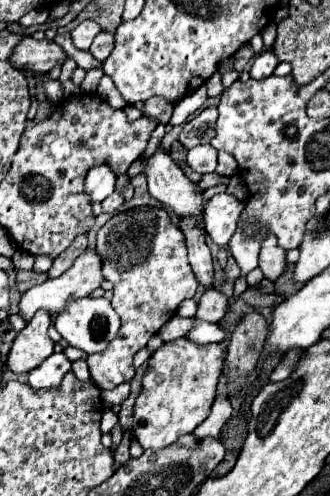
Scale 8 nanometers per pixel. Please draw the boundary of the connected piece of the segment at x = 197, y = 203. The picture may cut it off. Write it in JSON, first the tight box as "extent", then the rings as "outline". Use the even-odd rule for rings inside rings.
{"extent":[128,145,206,227],"outline":[[[162,145],[156,147],[156,151],[146,157],[146,159],[136,159],[134,165],[128,169],[128,175],[130,177],[136,177],[138,173],[144,173],[146,179],[148,179],[148,189],[150,189],[150,195],[158,201],[162,201],[164,205],[172,207],[176,211],[178,217],[196,217],[200,221],[200,227],[204,225],[204,205],[206,205],[206,199],[202,195],[202,191],[196,187],[196,183],[192,183],[184,173],[182,169],[172,161],[172,157],[162,149]]]}

